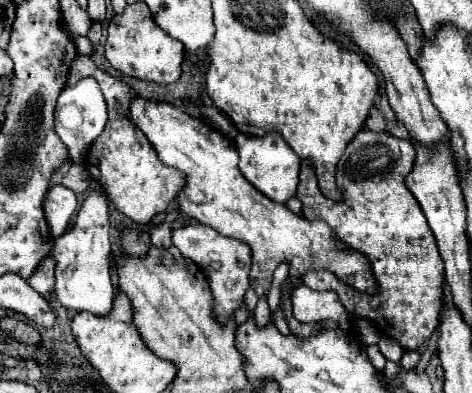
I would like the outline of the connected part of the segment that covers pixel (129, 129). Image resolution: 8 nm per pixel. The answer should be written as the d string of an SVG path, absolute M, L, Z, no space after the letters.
M78 55L70 67L68 85L74 85L78 79L84 77L94 77L98 81L104 99L108 103L108 123L100 133L100 137L94 141L88 153L88 161L84 161L84 167L88 169L92 179L96 179L102 187L106 187L108 199L116 205L120 213L128 215L134 223L140 225L150 223L150 219L156 213L166 211L170 203L178 197L178 193L186 185L186 175L182 175L178 169L160 163L156 151L150 147L150 141L134 125L130 117L130 101L134 99L134 91L130 85L98 69L90 57Z

